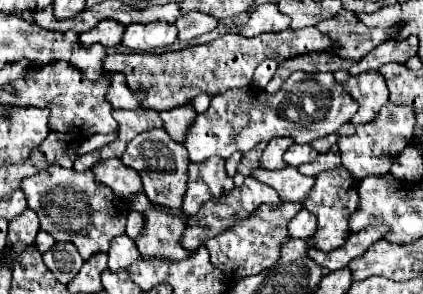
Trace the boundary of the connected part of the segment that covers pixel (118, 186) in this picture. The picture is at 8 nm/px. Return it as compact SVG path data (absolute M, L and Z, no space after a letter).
M120 159L100 161L92 167L92 171L96 175L96 181L110 187L114 197L122 199L126 203L132 203L134 197L144 191L140 173L136 173L136 169L126 167Z

